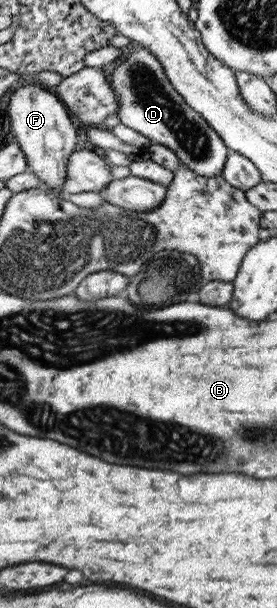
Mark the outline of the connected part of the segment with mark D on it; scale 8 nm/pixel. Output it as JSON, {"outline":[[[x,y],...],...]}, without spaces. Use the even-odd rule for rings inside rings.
{"outline":[[[140,45],[120,60],[107,76],[115,93],[115,114],[120,123],[132,128],[154,144],[160,144],[176,154],[182,165],[203,177],[216,176],[223,169],[228,150],[222,139],[193,111],[184,99],[172,88],[156,57]]]}

